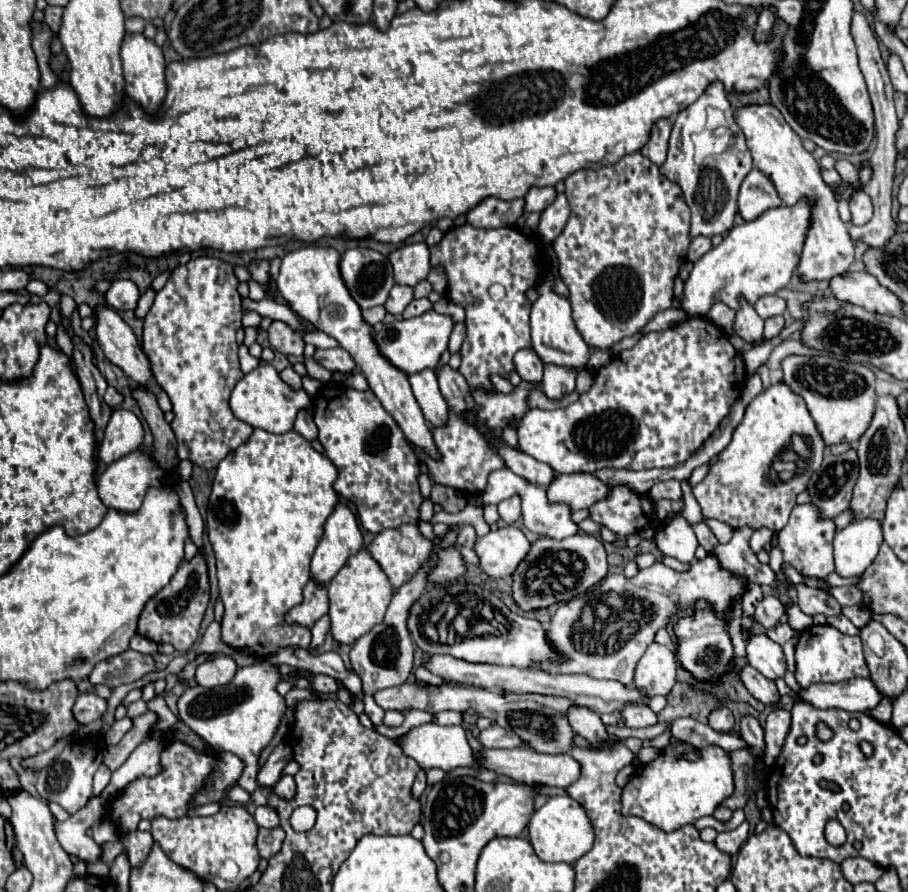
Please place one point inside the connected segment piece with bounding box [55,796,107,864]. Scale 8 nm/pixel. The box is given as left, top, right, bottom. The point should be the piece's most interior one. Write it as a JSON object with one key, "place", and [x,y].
{"place":[71,833]}

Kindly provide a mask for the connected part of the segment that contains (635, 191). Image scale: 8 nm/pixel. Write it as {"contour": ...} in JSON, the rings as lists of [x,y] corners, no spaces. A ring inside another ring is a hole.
{"contour":[[[641,152],[627,154],[617,164],[603,166],[599,170],[577,170],[575,174],[571,174],[565,180],[565,196],[571,204],[571,218],[569,218],[565,230],[553,242],[553,248],[555,248],[557,258],[559,258],[559,272],[561,272],[563,282],[569,286],[569,292],[571,292],[569,302],[571,302],[571,308],[573,308],[573,318],[575,318],[577,330],[583,336],[583,340],[587,342],[587,346],[589,348],[599,348],[599,350],[611,350],[625,336],[633,336],[635,332],[639,332],[639,328],[643,328],[657,312],[667,310],[667,308],[673,306],[673,278],[679,272],[681,264],[687,260],[687,248],[689,248],[689,242],[691,242],[691,236],[689,236],[689,208],[683,200],[681,188],[675,182],[667,180],[659,172],[659,168],[651,160],[647,160]]]}

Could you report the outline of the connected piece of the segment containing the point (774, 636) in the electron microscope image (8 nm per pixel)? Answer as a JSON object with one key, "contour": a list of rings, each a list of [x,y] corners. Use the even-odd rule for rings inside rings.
{"contour":[[[781,624],[781,626],[773,628],[773,630],[769,630],[767,634],[771,636],[771,640],[775,640],[777,644],[781,644],[781,646],[783,646],[787,640],[791,640],[791,636],[793,636],[795,632],[789,628],[789,624]]]}

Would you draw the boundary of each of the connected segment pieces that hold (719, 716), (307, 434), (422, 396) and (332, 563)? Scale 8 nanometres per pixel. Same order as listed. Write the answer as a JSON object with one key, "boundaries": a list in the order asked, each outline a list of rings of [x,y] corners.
{"boundaries":[[[[719,708],[719,710],[711,712],[709,714],[709,726],[717,732],[731,732],[733,726],[735,726],[731,710],[729,708]]],[[[299,412],[297,414],[297,418],[295,418],[295,424],[293,424],[293,430],[295,432],[299,432],[303,438],[307,438],[307,440],[313,440],[315,436],[317,436],[317,426],[315,426],[315,422],[311,420],[311,416],[307,414],[307,412]]],[[[423,370],[419,374],[409,376],[409,382],[411,382],[413,394],[415,394],[427,422],[431,422],[431,426],[435,426],[435,428],[445,426],[449,422],[449,406],[439,392],[435,372]]],[[[337,504],[325,524],[325,534],[311,560],[311,578],[327,586],[329,580],[343,568],[349,556],[363,548],[363,536],[353,512],[345,504]]]]}

